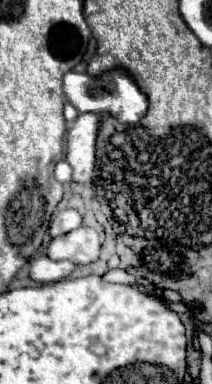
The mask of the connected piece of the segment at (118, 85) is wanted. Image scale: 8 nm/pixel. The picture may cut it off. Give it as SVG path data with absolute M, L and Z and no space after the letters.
M112 68L104 72L100 78L92 78L82 72L66 72L64 74L64 94L68 102L76 106L78 112L94 112L94 114L112 114L118 122L134 124L140 122L142 116L148 112L148 96L140 94L138 82L134 82L134 76L126 68Z

